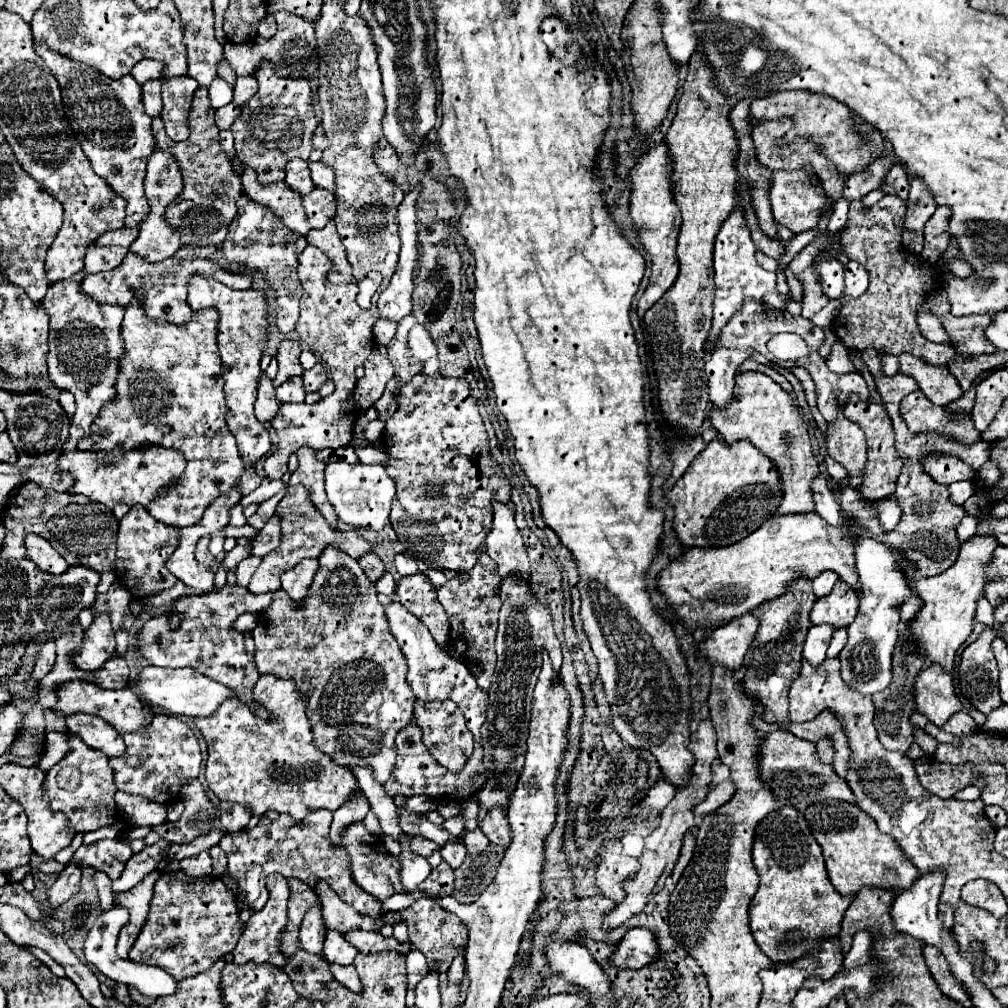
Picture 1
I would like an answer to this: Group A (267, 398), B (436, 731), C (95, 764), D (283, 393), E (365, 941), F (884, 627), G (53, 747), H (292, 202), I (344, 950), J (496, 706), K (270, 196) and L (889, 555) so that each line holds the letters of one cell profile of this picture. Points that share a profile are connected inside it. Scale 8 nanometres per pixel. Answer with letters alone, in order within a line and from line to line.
A
B
C
D
E
F L
G
H K
I
J

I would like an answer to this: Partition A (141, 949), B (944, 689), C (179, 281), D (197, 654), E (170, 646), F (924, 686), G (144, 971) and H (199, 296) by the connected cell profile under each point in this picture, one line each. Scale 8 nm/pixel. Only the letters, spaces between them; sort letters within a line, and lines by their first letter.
A
B F
C
D E
G
H

